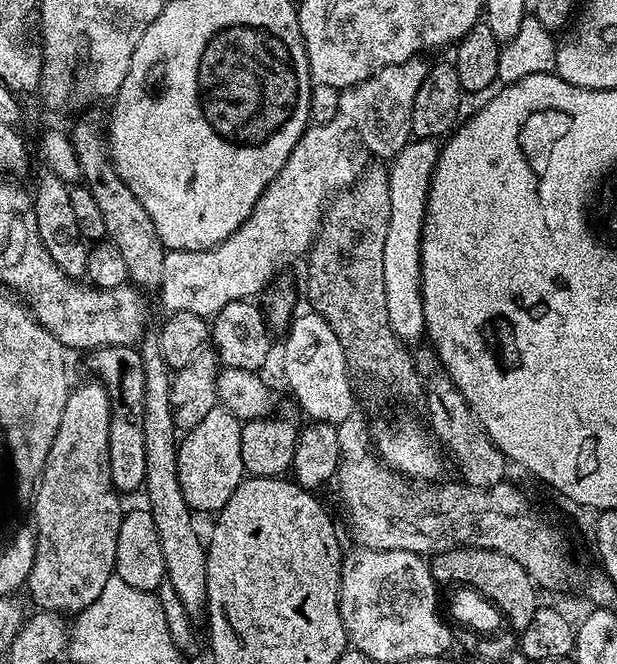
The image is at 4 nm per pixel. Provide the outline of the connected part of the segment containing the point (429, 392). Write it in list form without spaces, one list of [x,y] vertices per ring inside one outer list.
[[[420,346],[420,347],[424,347],[424,348],[420,348],[418,350],[415,349],[414,359],[416,362],[416,369],[418,370],[418,374],[420,375],[420,379],[423,380],[423,382],[424,382],[424,395],[422,397],[422,404],[425,404],[425,406],[428,407],[429,422],[427,421],[427,423],[430,425],[430,431],[431,431],[433,437],[435,437],[435,439],[437,441],[439,441],[439,443],[441,445],[446,446],[446,448],[447,448],[447,444],[448,444],[449,449],[447,448],[447,451],[450,453],[450,456],[451,456],[450,451],[452,451],[452,456],[454,459],[456,459],[456,464],[458,467],[460,467],[461,474],[464,475],[464,476],[461,476],[463,483],[471,484],[473,488],[489,489],[489,488],[494,487],[495,484],[499,484],[499,483],[501,483],[501,481],[503,481],[505,479],[504,471],[506,471],[507,468],[510,468],[509,461],[504,459],[502,450],[498,450],[498,446],[490,438],[490,434],[486,434],[486,426],[482,426],[482,422],[478,422],[478,414],[474,414],[474,410],[470,410],[470,402],[466,402],[466,398],[462,398],[462,390],[458,390],[458,386],[454,386],[454,382],[450,378],[450,374],[442,366],[442,362],[440,361],[440,356],[438,355],[438,353],[436,353],[436,349],[431,346]]]

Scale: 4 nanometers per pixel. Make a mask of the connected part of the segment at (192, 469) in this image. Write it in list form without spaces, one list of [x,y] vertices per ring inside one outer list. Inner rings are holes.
[[[217,406],[198,422],[198,426],[187,429],[183,433],[182,439],[178,444],[178,482],[182,486],[182,494],[186,502],[193,510],[193,513],[209,512],[215,514],[221,512],[230,502],[230,494],[238,490],[238,486],[246,478],[244,467],[242,466],[242,421],[230,410],[223,406]]]

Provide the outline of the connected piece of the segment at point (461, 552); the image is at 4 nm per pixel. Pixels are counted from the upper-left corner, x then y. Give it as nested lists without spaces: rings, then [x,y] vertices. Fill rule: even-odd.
[[[452,548],[449,552],[439,553],[431,561],[431,566],[437,581],[453,580],[453,585],[478,590],[487,600],[498,605],[501,617],[507,623],[509,620],[517,633],[524,632],[534,619],[538,585],[522,566],[518,566],[518,562],[514,562],[514,558],[485,548]]]

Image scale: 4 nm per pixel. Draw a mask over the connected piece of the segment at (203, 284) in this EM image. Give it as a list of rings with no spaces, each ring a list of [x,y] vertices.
[[[417,58],[386,66],[366,78],[353,88],[345,88],[339,93],[340,105],[336,108],[332,120],[325,124],[313,123],[298,140],[298,146],[286,158],[286,166],[264,188],[258,198],[250,218],[230,238],[218,246],[206,250],[168,250],[164,253],[164,273],[158,289],[160,300],[164,303],[165,313],[189,312],[205,318],[215,317],[222,306],[238,302],[245,298],[256,298],[265,288],[277,279],[276,268],[288,264],[291,260],[307,257],[312,243],[320,235],[320,226],[324,223],[324,214],[330,201],[345,188],[352,187],[364,174],[371,156],[381,156],[381,161],[391,161],[413,139],[412,111],[414,98],[418,95],[418,86],[426,78],[430,67],[427,59]]]

